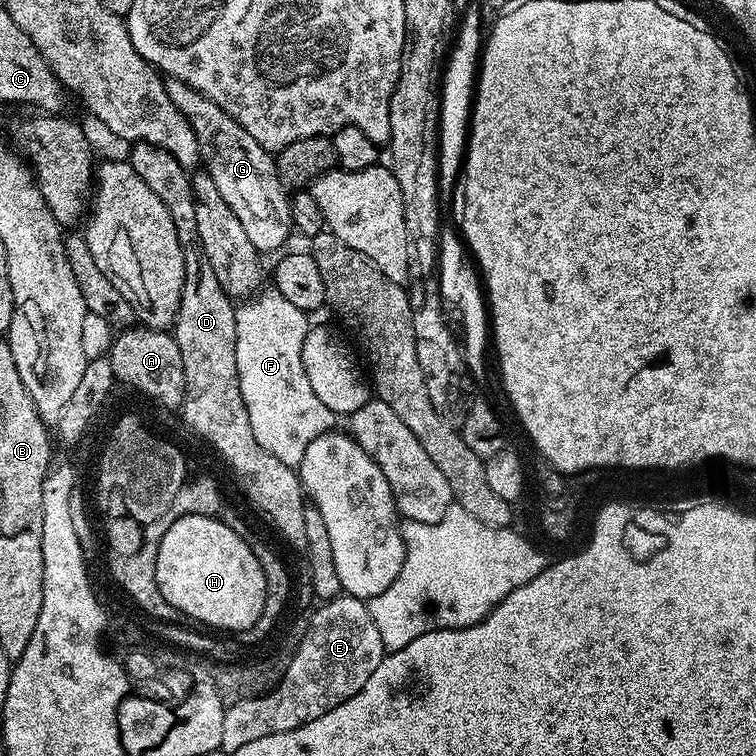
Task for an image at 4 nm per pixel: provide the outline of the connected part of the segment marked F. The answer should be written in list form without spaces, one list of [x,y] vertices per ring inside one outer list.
[[[278,291],[263,292],[245,299],[241,303],[244,305],[236,308],[238,382],[262,450],[270,450],[278,462],[299,469],[306,446],[323,432],[333,431],[338,417],[322,406],[302,366],[302,342],[310,327],[309,313],[286,302]]]

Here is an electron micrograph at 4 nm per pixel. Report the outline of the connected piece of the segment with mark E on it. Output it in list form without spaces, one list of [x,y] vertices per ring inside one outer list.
[[[341,594],[323,601],[319,607],[309,618],[308,629],[303,630],[292,661],[276,687],[263,695],[225,707],[221,753],[231,754],[246,746],[246,742],[270,738],[270,734],[282,734],[286,730],[298,730],[298,726],[322,718],[326,710],[334,710],[334,706],[342,706],[346,698],[358,694],[358,690],[366,686],[370,674],[378,670],[386,649],[378,626],[374,626],[374,618],[370,618],[367,603]]]

